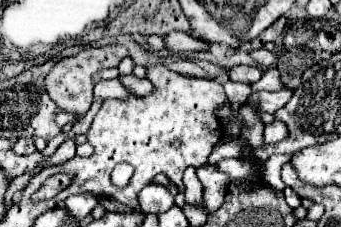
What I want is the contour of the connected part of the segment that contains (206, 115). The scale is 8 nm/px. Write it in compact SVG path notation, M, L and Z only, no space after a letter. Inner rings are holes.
M148 64L146 78L152 82L154 92L142 98L124 98L124 100L104 100L94 122L87 131L87 141L93 146L90 158L74 156L62 164L54 164L44 168L38 176L30 180L24 188L24 198L30 198L42 182L58 172L76 174L74 182L58 192L52 200L52 208L74 194L94 194L94 196L110 196L122 202L128 208L138 208L138 192L148 186L156 174L164 172L180 192L184 192L182 172L186 166L202 166L208 162L212 148L218 144L222 136L222 126L216 116L216 110L228 102L224 94L224 86L210 78L192 78L178 72L168 70L164 64ZM128 162L136 168L130 184L120 190L110 182L110 172L116 164Z

